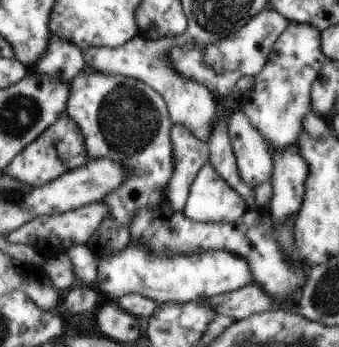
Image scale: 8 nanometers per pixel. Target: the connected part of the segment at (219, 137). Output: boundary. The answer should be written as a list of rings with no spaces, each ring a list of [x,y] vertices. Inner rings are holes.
[[[217,119],[215,121],[213,133],[206,142],[209,149],[208,162],[239,192],[239,195],[244,198],[244,203],[248,204],[250,210],[257,209],[253,189],[248,187],[238,175],[235,157],[226,133],[226,124],[226,122]]]

